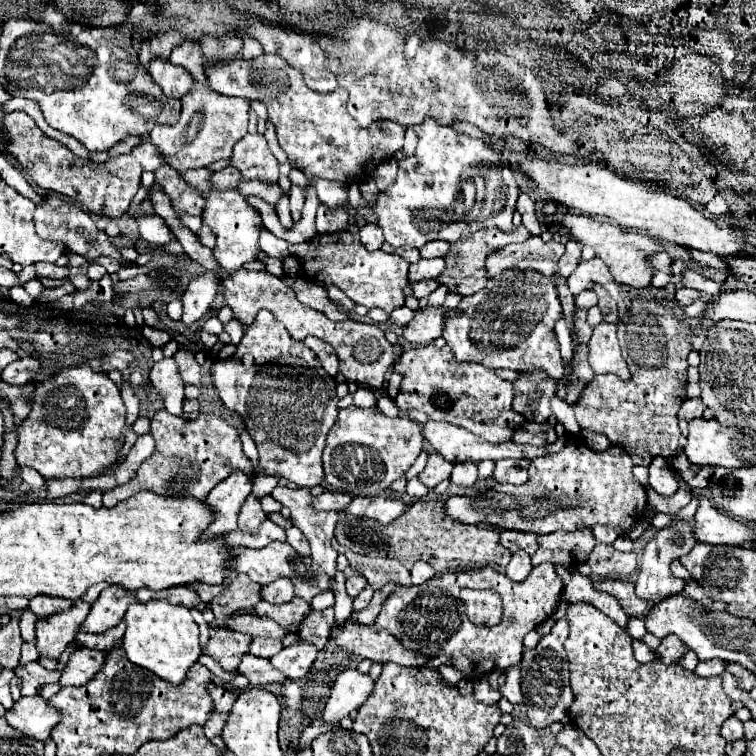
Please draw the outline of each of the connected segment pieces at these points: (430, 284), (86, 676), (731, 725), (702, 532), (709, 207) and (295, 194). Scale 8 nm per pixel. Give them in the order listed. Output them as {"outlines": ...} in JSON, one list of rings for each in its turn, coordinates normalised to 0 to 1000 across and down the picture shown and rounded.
{"outlines":[[[[556,372],[550,377],[545,377],[545,385],[548,385],[548,393],[550,396],[558,396],[558,393],[566,393],[574,382],[579,382],[579,372]]],[[[103,858],[93,866],[87,885],[82,890],[79,906],[95,906],[95,909],[106,909],[111,903],[116,903],[132,885],[138,877],[140,864],[132,864],[130,858]]],[[[966,946],[958,959],[955,959],[955,975],[960,980],[971,980],[971,978],[981,978],[984,975],[984,956],[974,948],[974,946]]],[[[926,657],[915,700],[921,716],[939,721],[987,721],[997,713],[995,697],[989,692],[952,679],[934,657]]],[[[947,258],[935,269],[933,278],[938,283],[950,286],[960,283],[964,279],[964,274],[963,270],[960,269],[960,265],[955,259]]],[[[386,245],[386,253],[384,253],[384,279],[386,279],[386,290],[389,290],[392,295],[394,295],[397,287],[399,287],[402,261],[405,261],[405,255],[402,255],[397,247]]]]}

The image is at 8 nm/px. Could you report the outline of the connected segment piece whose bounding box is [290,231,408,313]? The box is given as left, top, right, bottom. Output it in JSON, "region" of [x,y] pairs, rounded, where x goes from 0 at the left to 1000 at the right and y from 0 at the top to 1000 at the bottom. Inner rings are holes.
{"region":[[[460,306],[418,311],[413,319],[399,324],[384,324],[384,335],[397,340],[399,361],[418,372],[421,377],[444,377],[450,380],[468,401],[487,409],[503,406],[511,414],[519,414],[524,406],[534,403],[532,380],[540,374],[540,345],[524,335],[487,332],[474,313],[466,313]]]}

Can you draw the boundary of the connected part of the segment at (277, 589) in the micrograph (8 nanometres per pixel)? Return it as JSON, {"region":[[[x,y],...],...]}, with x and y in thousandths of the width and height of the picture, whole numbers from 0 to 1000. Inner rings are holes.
{"region":[[[370,763],[370,769],[360,769],[360,774],[352,774],[347,779],[347,792],[354,798],[378,798],[389,790],[389,774],[378,763]]]}

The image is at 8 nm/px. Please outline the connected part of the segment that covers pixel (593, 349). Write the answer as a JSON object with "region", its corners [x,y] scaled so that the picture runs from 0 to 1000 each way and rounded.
{"region":[[[796,425],[786,435],[786,440],[778,451],[778,478],[788,496],[812,493],[823,504],[836,501],[831,483],[820,467],[820,456],[815,448],[815,430],[804,430]]]}

